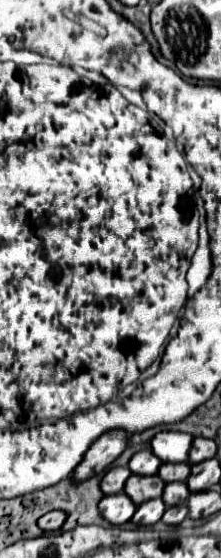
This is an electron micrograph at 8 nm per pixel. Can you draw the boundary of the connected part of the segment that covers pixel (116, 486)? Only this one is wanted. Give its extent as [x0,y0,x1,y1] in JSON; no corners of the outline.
[100,467,130,495]

